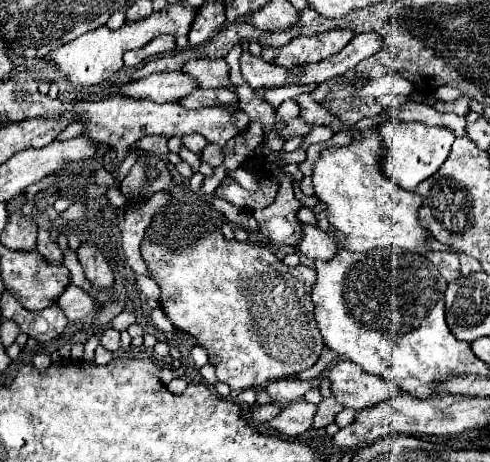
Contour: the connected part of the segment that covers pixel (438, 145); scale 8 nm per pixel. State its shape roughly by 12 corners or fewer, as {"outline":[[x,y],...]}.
{"outline":[[386,121],[382,171],[414,191],[450,155],[456,135]]}

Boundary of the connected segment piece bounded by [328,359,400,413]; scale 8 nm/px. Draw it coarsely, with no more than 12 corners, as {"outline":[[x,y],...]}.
{"outline":[[356,363],[328,369],[332,395],[356,413],[400,393],[376,383]]}

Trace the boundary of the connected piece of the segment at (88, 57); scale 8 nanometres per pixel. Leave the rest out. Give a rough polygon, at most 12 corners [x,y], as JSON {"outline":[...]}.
{"outline":[[182,3],[118,31],[98,27],[44,59],[76,87],[108,81],[126,51],[188,35]]}

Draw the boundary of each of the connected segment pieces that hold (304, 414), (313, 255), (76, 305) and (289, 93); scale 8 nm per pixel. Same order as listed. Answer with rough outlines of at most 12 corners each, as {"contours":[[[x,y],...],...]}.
{"contours":[[[296,401],[266,427],[282,435],[310,429],[316,405]],[[304,227],[298,251],[308,259],[330,261],[336,255],[332,235]],[[70,285],[56,303],[76,323],[96,311],[96,301]],[[319,84],[269,88],[265,99],[274,107],[287,99],[312,92]]]}

